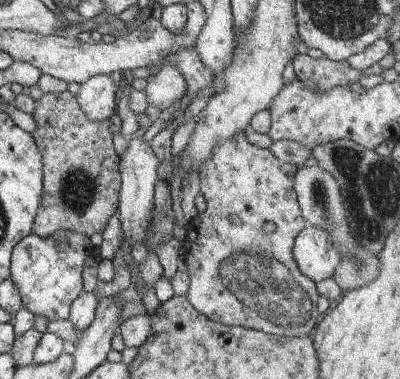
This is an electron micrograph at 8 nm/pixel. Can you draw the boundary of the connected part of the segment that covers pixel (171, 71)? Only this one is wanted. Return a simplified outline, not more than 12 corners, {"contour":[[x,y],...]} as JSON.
{"contour":[[168,63],[142,92],[161,112],[187,89],[180,71]]}

